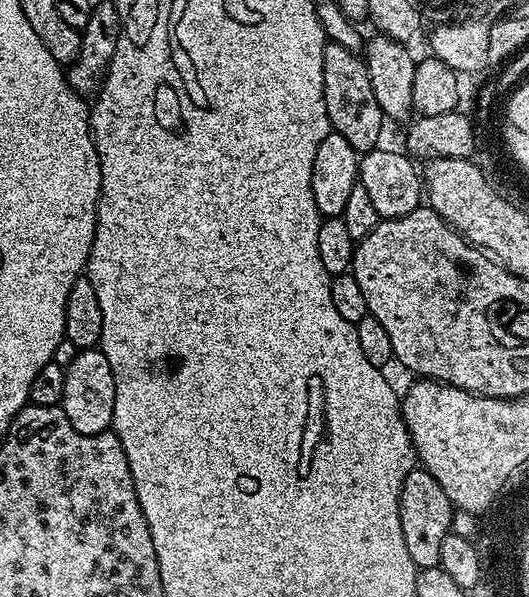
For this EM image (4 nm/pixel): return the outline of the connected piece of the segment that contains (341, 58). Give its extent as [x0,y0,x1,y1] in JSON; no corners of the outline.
[324,42,384,154]

